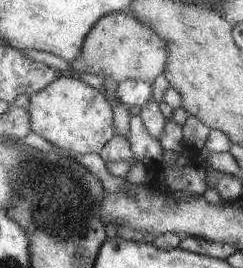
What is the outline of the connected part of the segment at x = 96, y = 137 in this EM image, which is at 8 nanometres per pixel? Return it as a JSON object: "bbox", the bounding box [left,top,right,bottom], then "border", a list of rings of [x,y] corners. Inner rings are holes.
{"bbox":[28,74,117,154],"border":[[[59,74],[54,82],[30,97],[28,110],[33,131],[61,151],[100,154],[117,133],[114,107],[101,91],[87,85],[77,74]]]}

